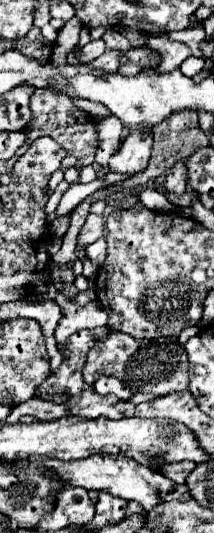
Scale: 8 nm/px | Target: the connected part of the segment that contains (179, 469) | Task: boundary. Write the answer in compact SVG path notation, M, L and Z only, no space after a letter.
M181 461L181 463L167 463L167 465L163 465L163 471L165 471L165 475L169 475L169 479L173 479L173 481L177 481L177 483L185 483L185 479L187 479L187 475L191 473L195 469L195 463L193 461Z

